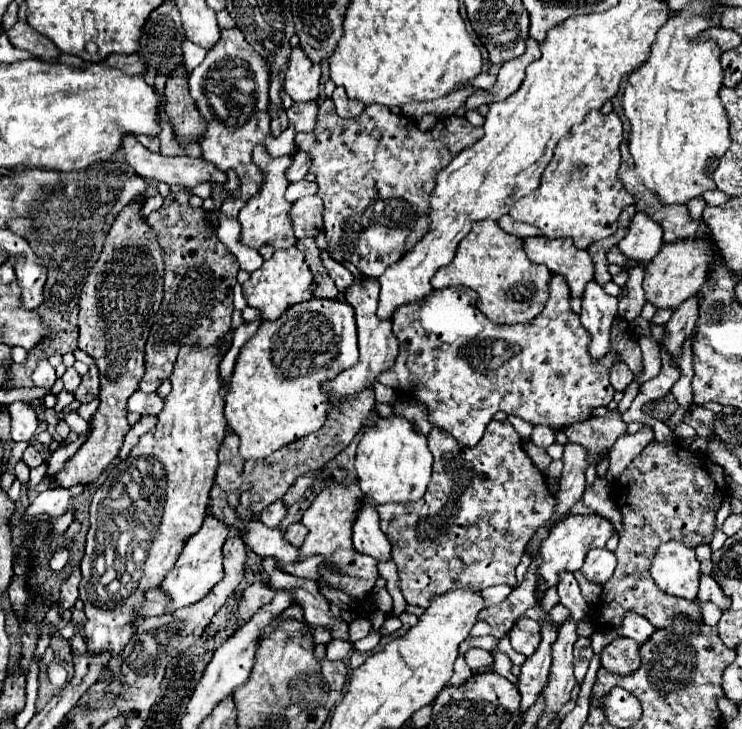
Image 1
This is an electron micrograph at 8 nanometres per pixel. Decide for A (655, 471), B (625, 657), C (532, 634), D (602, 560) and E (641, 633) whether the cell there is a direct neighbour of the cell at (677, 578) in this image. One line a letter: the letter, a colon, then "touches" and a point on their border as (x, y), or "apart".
A: touches (655, 581)
B: apart
C: apart
D: apart
E: apart

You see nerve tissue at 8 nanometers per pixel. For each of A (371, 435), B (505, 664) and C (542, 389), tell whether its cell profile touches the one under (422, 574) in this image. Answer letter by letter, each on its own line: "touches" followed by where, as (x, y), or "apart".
A: touches (426, 487)
B: apart
C: touches (460, 442)

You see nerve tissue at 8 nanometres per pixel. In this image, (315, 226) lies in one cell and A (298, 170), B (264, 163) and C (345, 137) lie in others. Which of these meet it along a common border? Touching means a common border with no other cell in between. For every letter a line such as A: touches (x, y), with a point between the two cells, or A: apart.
A: apart
B: touches (292, 223)
C: touches (322, 212)

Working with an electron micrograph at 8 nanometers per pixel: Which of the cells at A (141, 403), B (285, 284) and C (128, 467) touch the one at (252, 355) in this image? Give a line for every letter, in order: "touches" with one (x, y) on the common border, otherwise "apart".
A: apart
B: touches (286, 309)
C: touches (224, 407)

